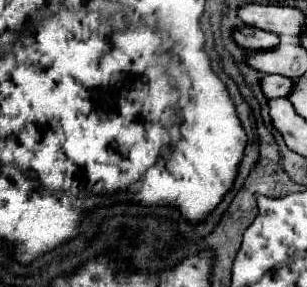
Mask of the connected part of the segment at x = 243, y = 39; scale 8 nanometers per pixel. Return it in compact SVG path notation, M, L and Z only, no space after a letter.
M243 23L233 27L233 39L241 49L247 49L247 51L273 49L279 43L279 37L275 33L261 31L257 27L249 27L249 25L243 25Z

